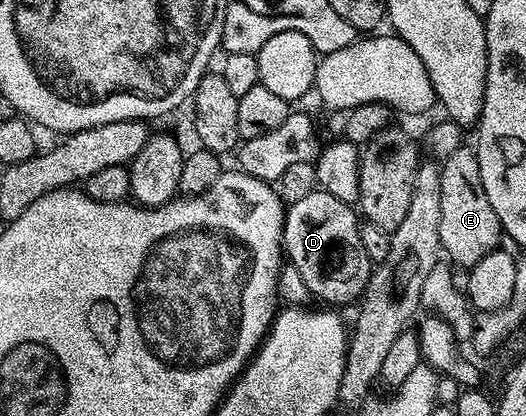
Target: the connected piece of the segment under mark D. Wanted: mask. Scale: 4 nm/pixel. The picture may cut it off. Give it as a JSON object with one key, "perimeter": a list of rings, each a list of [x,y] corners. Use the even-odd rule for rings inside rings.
{"perimeter":[[[319,189],[308,191],[301,199],[287,204],[284,213],[283,254],[287,262],[292,263],[301,273],[310,293],[324,302],[321,304],[355,304],[367,289],[374,262],[363,248],[361,226],[353,204],[338,201],[338,197],[330,197],[330,193]]]}

